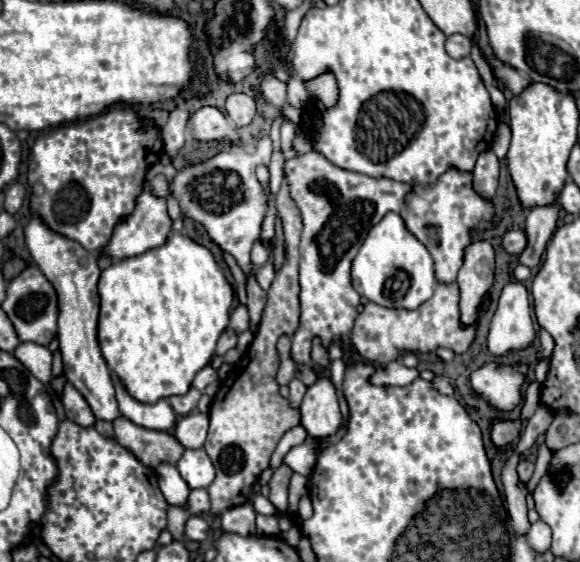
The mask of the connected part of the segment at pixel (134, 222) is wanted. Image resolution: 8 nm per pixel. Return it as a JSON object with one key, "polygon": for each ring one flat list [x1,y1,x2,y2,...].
{"polygon":[[146,187,144,193,140,193,140,201,136,203,136,213,132,213,128,219,124,219,118,227,116,233,112,235,112,241,104,247,104,253,108,253,110,257,116,259,124,259,124,257,134,257,140,255,148,249,154,249,158,245,162,245,166,241,166,237,172,231,172,221,166,213,166,201,154,197]]}

